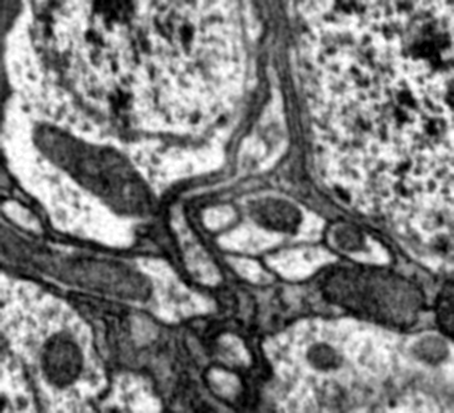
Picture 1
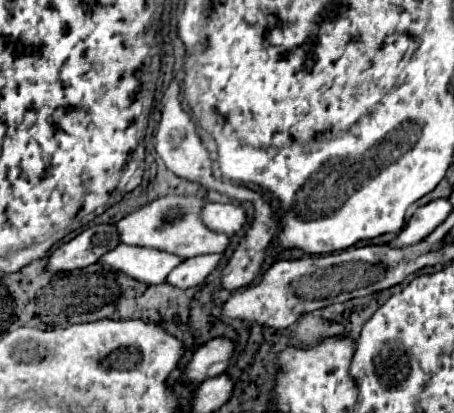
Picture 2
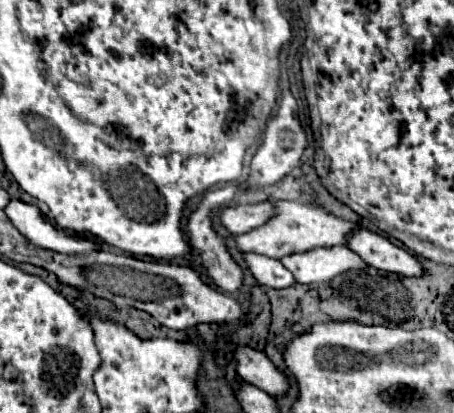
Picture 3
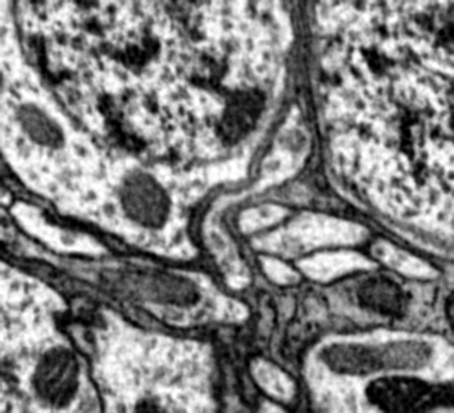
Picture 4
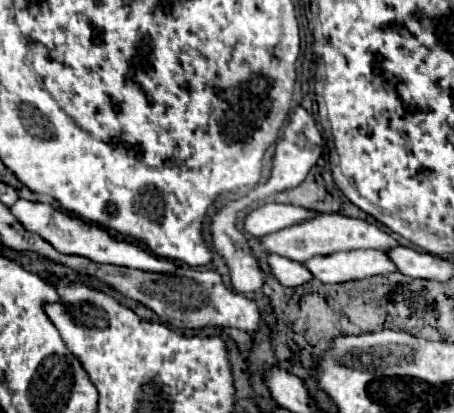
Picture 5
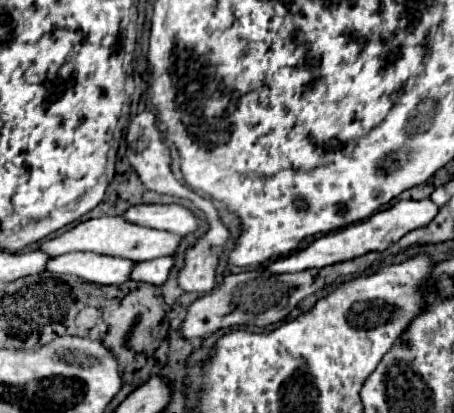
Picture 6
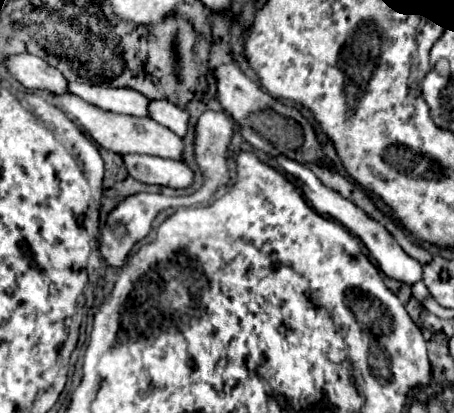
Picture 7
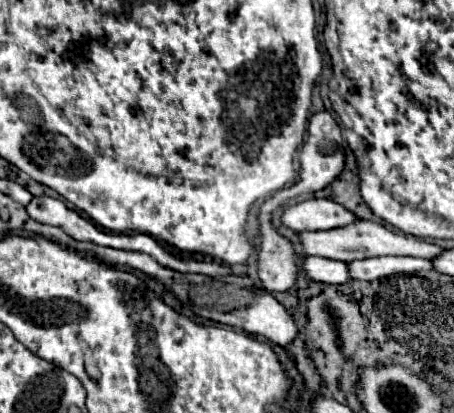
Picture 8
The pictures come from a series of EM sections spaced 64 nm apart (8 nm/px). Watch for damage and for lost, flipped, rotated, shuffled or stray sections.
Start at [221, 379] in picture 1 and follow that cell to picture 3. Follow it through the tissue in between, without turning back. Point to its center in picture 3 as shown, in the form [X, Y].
[263, 410]

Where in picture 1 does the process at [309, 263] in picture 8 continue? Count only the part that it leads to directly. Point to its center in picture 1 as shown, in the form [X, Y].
[250, 269]

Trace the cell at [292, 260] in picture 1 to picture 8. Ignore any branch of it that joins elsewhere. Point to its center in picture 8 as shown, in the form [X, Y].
[376, 268]

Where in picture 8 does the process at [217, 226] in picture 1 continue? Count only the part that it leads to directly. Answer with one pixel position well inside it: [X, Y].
[317, 215]

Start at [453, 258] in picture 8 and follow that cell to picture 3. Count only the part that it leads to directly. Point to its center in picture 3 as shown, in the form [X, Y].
[377, 251]

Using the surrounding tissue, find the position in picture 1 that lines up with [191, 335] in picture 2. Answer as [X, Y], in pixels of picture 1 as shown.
[262, 335]

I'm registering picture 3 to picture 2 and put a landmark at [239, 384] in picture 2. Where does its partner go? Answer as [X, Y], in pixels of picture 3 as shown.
[214, 384]

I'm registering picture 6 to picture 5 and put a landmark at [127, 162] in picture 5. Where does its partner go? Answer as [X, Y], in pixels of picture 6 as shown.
[326, 162]

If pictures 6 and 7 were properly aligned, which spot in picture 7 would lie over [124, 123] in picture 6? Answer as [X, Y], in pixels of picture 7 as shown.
[102, 249]

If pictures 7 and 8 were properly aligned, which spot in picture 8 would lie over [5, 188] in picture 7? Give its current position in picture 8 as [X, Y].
[441, 146]

